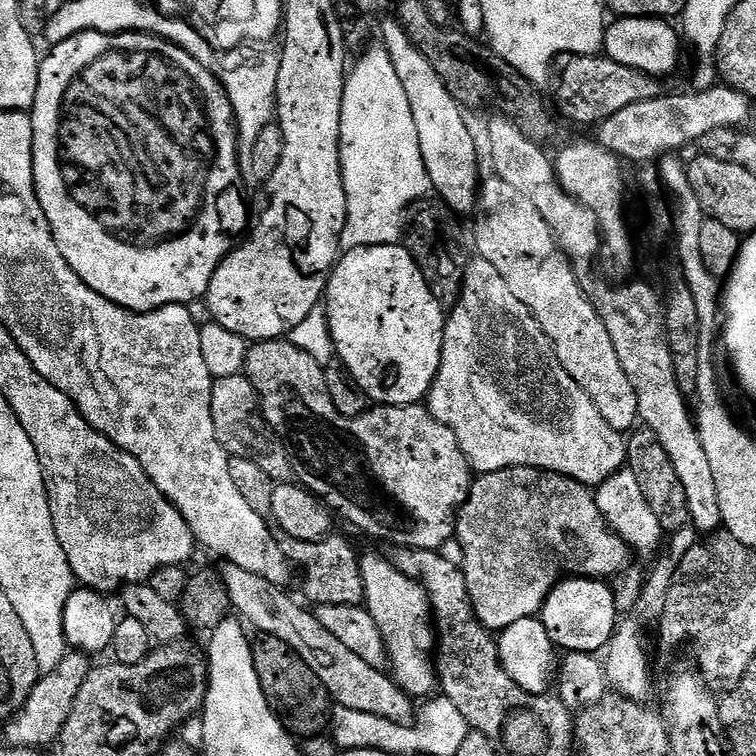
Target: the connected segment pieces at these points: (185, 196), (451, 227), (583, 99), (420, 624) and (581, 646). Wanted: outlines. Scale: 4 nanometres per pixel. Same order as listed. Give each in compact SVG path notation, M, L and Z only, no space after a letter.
M80 32L76 36L71 36L68 40L63 40L61 44L51 45L50 51L52 53L48 57L45 55L40 61L36 101L32 103L30 109L32 129L34 130L32 169L34 170L34 182L36 183L36 197L50 222L50 230L54 234L54 242L58 242L58 250L62 250L62 258L66 258L68 265L76 271L78 278L82 278L82 282L86 282L86 286L90 286L90 290L102 294L102 298L106 298L123 308L128 308L131 312L153 312L155 308L165 308L171 304L188 306L193 303L191 300L196 300L199 296L200 299L207 297L208 287L218 270L218 266L228 256L228 253L237 247L238 241L245 235L246 229L250 224L248 208L244 205L243 194L240 193L240 184L242 188L242 169L240 166L240 147L236 141L236 111L232 109L228 91L221 84L220 77L216 76L206 66L202 66L202 62L194 62L194 58L190 58L190 54L186 54L186 50L182 50L177 44L152 36L148 32Z
M425 198L407 209L406 223L402 228L403 247L414 258L418 270L422 270L430 286L430 294L434 294L436 301L445 310L451 310L458 302L464 271L470 259L470 248L464 245L464 232L459 222L443 200Z
M604 54L573 56L567 63L560 76L560 85L556 88L554 104L563 119L565 116L576 124L599 126L606 118L618 114L618 110L626 110L626 106L634 106L634 102L646 102L662 92L659 79L619 65Z
M365 559L360 573L364 579L363 607L368 609L382 634L384 649L390 657L392 679L408 696L431 697L438 688L433 656L438 644L438 632L434 627L432 599L428 597L428 591L418 581L397 570L391 559Z
M565 578L556 585L556 589L546 598L544 609L540 611L539 620L546 626L553 644L565 653L599 653L607 649L616 632L618 609L616 594L607 588L604 580L591 578Z

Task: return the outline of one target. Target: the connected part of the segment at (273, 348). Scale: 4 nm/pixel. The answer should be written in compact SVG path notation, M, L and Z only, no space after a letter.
M287 338L278 340L262 340L253 343L248 350L248 357L244 363L243 375L247 376L249 382L260 399L260 408L264 411L266 422L279 436L280 441L288 448L288 455L291 456L294 465L294 476L303 487L307 488L314 496L320 497L325 505L337 517L349 520L360 532L373 536L376 540L385 540L396 548L417 548L418 550L430 550L435 552L443 549L447 540L453 539L456 534L456 517L460 515L460 507L468 501L468 492L472 488L474 473L468 465L466 454L462 454L462 446L458 446L458 438L454 438L454 430L438 418L434 418L427 407L420 404L382 404L369 407L368 411L360 416L343 416L334 410L334 402L330 402L330 394L326 390L326 378L324 368L306 350L298 350Z

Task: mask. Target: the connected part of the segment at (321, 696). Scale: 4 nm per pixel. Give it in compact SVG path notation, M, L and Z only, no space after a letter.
M263 634L252 640L254 670L258 670L258 682L272 713L280 719L282 726L296 738L319 736L329 727L334 701L328 695L326 686L318 682L318 674L302 662L302 658L282 638Z

